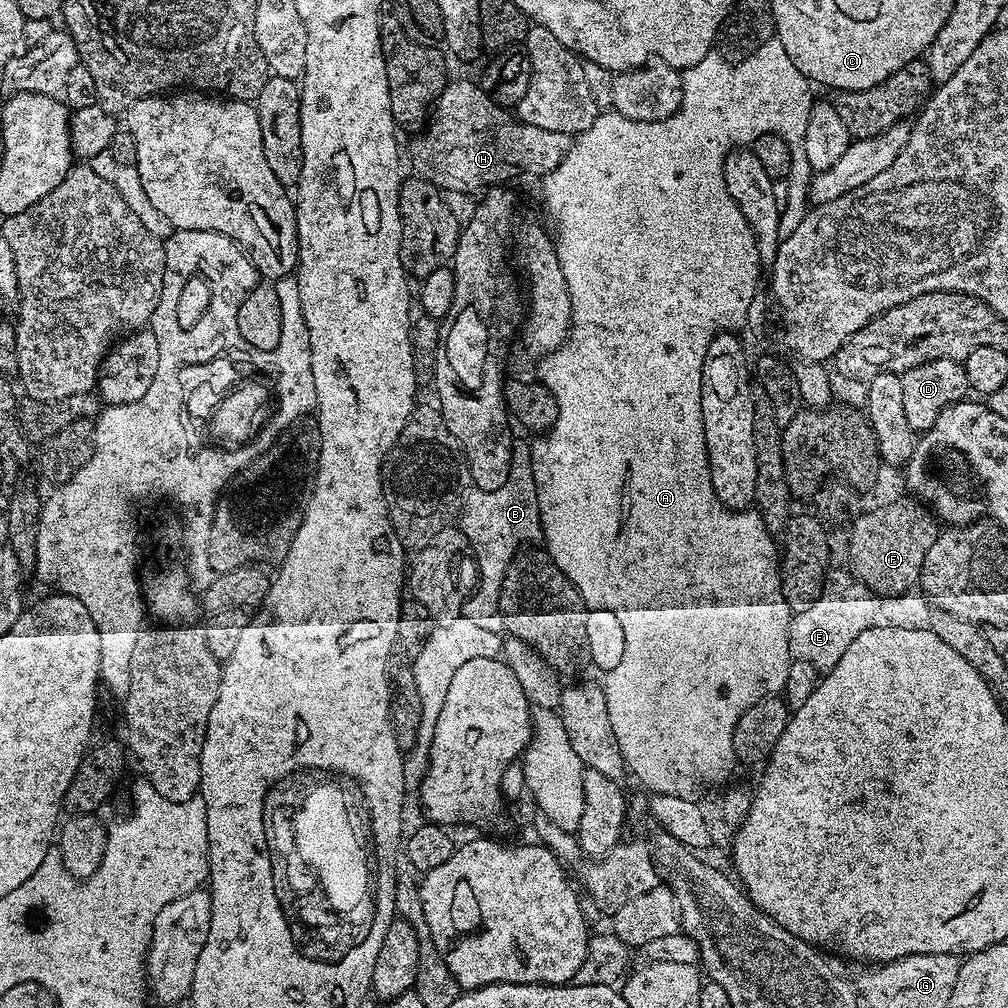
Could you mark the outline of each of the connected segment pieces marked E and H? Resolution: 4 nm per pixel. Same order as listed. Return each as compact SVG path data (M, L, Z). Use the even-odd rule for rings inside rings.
M833 571L824 582L822 594L806 610L793 615L788 627L788 641L793 660L810 662L817 673L827 674L850 650L850 642L862 634L862 630L877 623L878 597L871 592L851 571Z
M449 79L444 85L442 94L438 94L422 131L424 133L413 142L412 149L406 152L407 159L408 156L412 159L411 171L444 192L460 191L469 194L512 182L508 180L514 179L515 176L543 178L550 170L559 166L573 142L573 137L558 134L558 130L541 130L538 126L523 124L515 115L493 102L481 90L475 79Z

